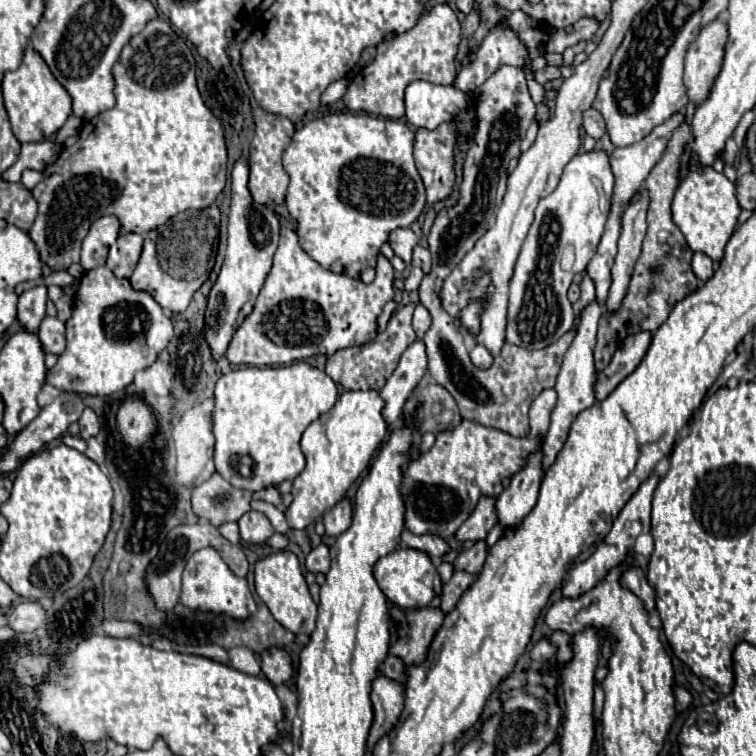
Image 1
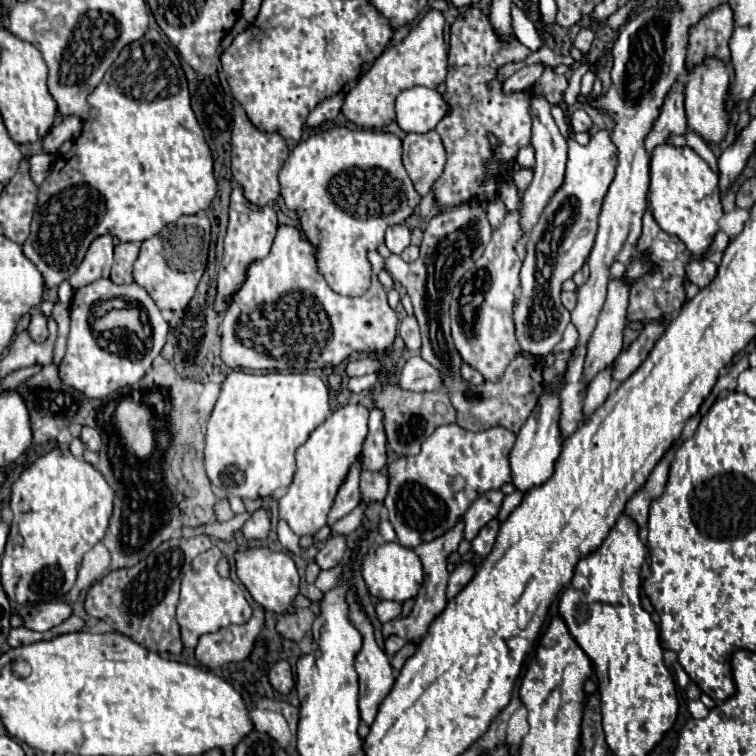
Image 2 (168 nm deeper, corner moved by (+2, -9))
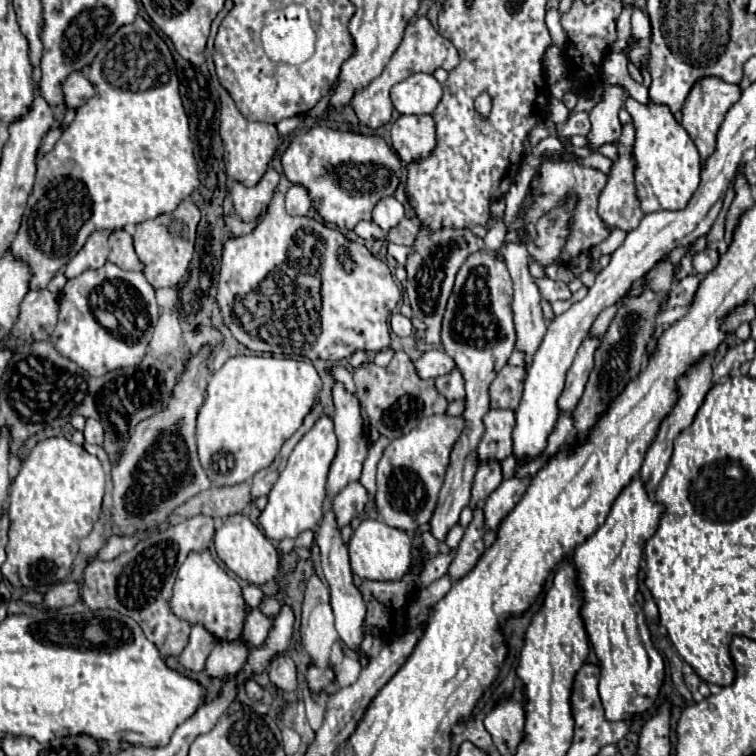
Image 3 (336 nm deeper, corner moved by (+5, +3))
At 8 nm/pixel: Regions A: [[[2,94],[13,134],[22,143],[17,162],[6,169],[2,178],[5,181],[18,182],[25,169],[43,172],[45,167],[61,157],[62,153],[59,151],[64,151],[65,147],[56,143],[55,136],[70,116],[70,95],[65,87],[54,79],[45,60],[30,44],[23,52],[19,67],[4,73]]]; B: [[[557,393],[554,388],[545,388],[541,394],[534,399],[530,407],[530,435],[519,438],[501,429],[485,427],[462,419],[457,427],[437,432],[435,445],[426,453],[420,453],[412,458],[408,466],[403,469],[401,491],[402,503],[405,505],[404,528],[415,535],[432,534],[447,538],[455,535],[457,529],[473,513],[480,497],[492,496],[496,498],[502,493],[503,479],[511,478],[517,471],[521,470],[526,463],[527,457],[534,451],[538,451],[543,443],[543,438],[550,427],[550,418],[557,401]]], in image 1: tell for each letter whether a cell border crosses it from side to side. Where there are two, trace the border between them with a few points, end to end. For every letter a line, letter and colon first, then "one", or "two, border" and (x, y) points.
A: two, border (54, 138), (45, 138), (22, 144)
B: one

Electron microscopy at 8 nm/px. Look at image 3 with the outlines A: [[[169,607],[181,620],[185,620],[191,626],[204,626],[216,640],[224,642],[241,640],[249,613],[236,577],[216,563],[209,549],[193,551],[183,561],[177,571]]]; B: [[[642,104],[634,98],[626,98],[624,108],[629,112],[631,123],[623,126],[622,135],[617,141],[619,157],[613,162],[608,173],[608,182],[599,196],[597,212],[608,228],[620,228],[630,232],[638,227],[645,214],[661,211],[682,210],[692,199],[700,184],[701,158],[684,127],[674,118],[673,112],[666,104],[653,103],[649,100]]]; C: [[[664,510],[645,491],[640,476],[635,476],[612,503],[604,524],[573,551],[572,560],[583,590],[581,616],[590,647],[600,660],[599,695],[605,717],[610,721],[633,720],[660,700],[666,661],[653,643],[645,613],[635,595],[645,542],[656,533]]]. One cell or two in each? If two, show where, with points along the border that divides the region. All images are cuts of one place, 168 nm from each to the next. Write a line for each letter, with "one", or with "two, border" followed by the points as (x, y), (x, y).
A: one
B: two, border (631, 122), (634, 130), (631, 146), (633, 184), (635, 197), (644, 215)
C: one

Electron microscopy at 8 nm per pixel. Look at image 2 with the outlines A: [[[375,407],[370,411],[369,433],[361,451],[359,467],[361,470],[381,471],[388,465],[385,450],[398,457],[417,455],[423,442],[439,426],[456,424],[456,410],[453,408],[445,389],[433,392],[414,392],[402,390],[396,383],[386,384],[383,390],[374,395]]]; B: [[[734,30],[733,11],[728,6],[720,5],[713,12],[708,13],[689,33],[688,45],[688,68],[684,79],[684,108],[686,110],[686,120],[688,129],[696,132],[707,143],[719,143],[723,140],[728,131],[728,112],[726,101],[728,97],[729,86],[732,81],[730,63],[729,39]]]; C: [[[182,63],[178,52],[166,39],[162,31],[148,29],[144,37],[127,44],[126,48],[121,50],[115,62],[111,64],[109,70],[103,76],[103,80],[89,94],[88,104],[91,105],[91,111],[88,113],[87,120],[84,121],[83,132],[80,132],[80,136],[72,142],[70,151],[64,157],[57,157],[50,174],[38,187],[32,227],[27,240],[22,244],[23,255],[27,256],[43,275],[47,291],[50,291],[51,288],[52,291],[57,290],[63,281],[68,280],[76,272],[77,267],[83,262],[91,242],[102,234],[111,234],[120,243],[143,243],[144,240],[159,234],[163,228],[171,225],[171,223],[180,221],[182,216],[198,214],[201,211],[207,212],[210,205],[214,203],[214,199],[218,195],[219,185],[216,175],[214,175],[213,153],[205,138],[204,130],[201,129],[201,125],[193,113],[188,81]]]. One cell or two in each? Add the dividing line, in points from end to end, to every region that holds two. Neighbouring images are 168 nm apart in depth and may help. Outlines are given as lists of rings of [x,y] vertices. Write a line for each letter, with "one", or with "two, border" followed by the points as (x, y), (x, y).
A: two, border (375, 407), (378, 407), (383, 412), (383, 427), (388, 449)
B: two, border (728, 64), (722, 58), (707, 55), (698, 63), (689, 66)
C: one

